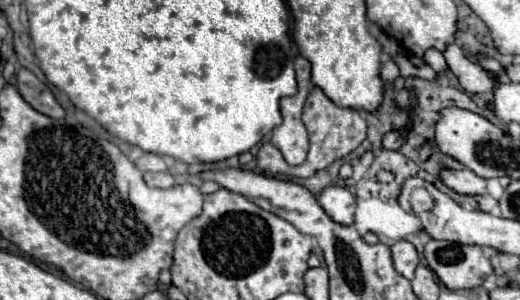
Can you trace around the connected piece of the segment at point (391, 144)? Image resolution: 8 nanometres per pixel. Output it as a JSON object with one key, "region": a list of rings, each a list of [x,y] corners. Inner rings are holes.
{"region":[[[394,130],[394,132],[384,134],[382,148],[386,148],[386,150],[398,150],[404,144],[404,132],[406,130]]]}

